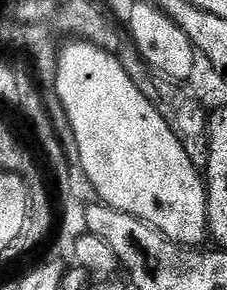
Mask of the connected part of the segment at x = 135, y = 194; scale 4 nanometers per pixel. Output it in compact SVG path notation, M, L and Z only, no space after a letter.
M70 40L66 43L67 46L63 45L58 51L55 92L75 133L77 165L82 166L86 180L95 186L105 205L147 222L176 244L201 247L205 243L202 241L208 238L206 183L199 167L194 166L188 152L184 152L184 144L180 144L172 128L168 128L164 116L156 112L147 91L138 88L132 74L124 70L113 53L87 41Z

